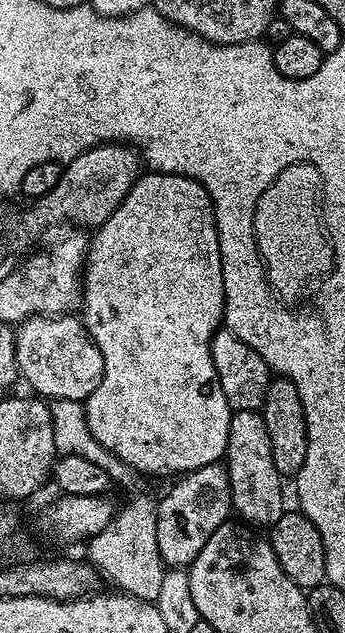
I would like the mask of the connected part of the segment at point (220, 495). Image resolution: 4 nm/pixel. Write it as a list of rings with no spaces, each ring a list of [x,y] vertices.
[[[221,462],[209,463],[195,471],[185,472],[166,491],[163,499],[157,500],[158,516],[156,517],[156,536],[159,541],[160,557],[167,568],[189,568],[191,563],[200,557],[200,549],[204,549],[208,537],[220,529],[222,523],[227,522],[232,515],[232,489],[228,481],[228,473]]]

